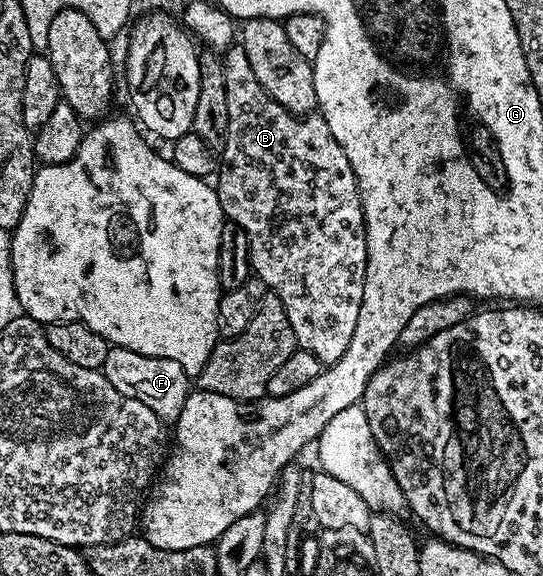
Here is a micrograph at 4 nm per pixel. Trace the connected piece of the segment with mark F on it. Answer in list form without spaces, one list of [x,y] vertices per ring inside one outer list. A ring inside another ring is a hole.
[[[119,346],[110,347],[108,360],[104,360],[101,372],[117,392],[133,400],[140,400],[141,404],[146,404],[166,424],[177,423],[184,408],[184,400],[188,400],[192,389],[191,375],[186,374],[174,358],[140,356],[140,352]]]

